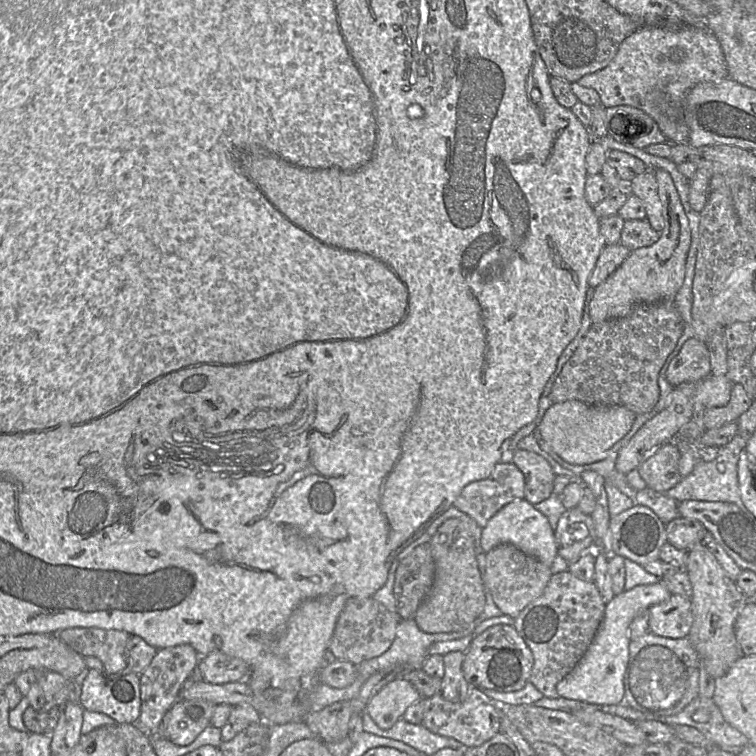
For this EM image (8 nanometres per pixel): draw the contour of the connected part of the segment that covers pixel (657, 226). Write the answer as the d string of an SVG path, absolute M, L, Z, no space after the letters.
M647 170L645 173L637 176L628 184L628 191L631 195L641 199L646 209L646 219L651 227L661 234L665 228L665 221L654 172Z

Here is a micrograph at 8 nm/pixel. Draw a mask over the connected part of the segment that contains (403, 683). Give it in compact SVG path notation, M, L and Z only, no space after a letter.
M399 677L383 686L365 706L372 720L381 729L390 729L405 710L422 697L406 679Z

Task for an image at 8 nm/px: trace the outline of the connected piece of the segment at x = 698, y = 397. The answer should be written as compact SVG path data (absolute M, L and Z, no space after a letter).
M709 375L696 383L693 394L695 415L709 408L723 407L730 400L734 383L725 375Z

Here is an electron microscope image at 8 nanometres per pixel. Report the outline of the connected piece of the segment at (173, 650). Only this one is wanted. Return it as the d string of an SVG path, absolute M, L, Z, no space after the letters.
M189 644L158 649L149 666L140 674L140 715L135 725L146 735L160 735L160 724L166 712L180 698L180 691L191 677L200 656Z

